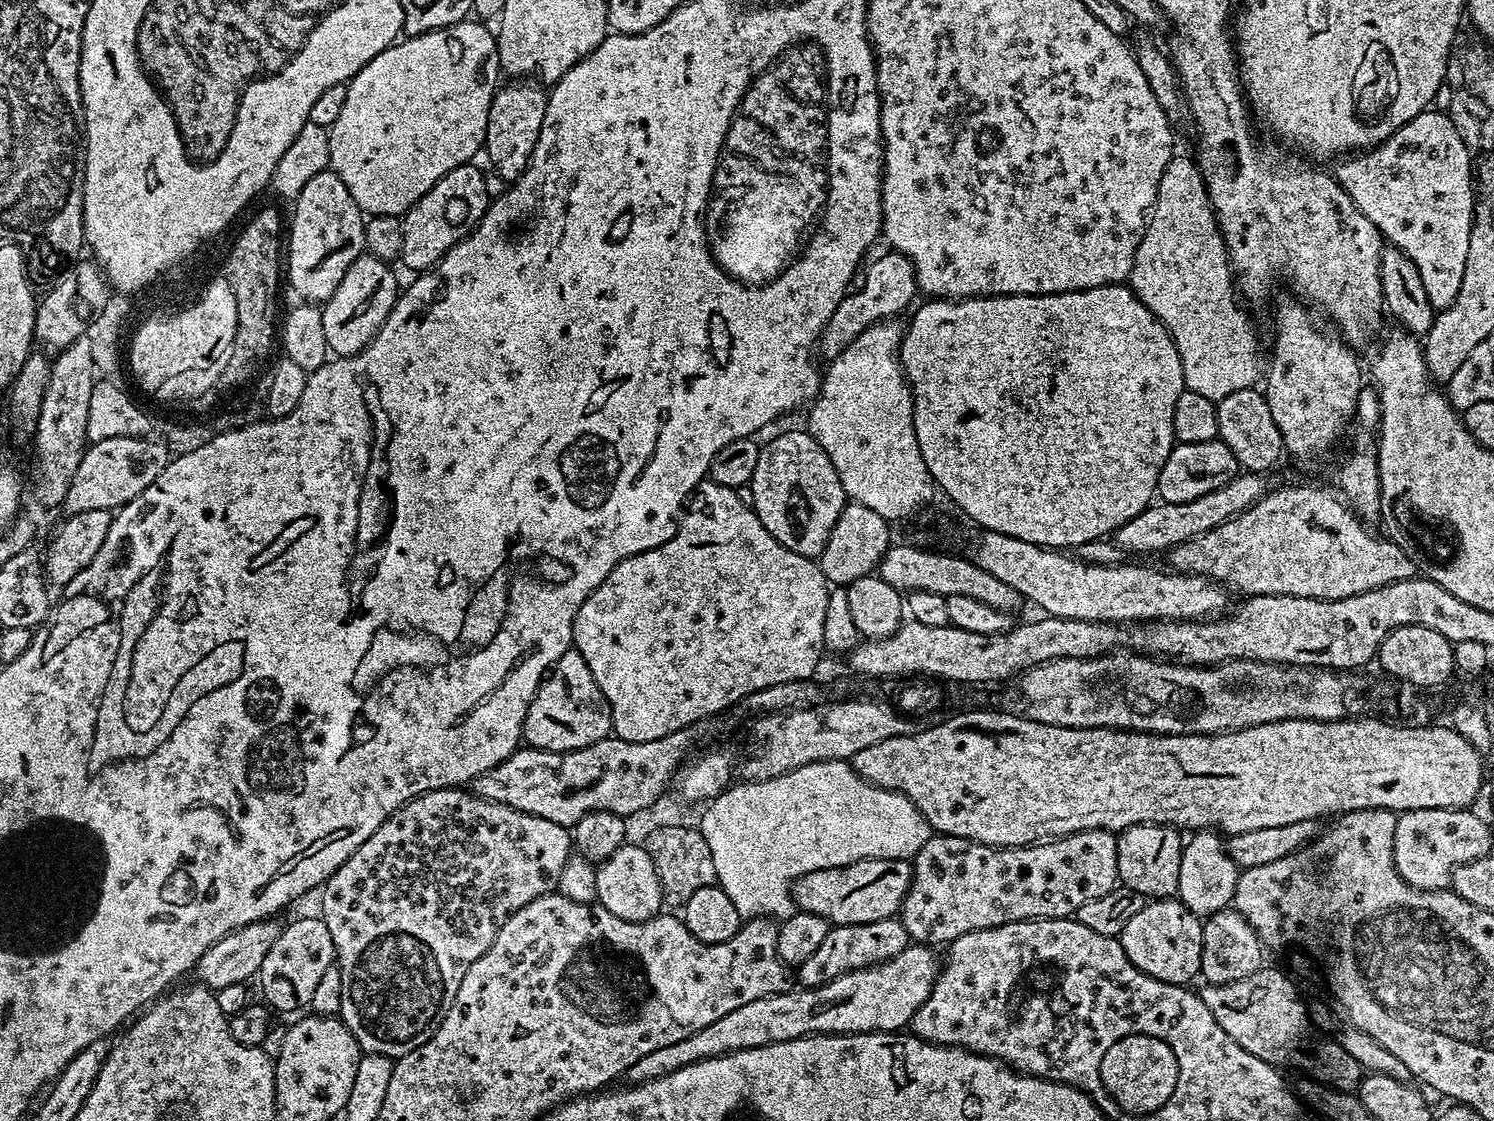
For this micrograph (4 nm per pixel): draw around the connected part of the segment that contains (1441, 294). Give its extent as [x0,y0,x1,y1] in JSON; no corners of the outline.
[1334,111,1478,310]

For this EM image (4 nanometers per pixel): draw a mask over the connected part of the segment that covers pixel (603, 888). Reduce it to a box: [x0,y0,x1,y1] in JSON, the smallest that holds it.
[596,842,665,922]

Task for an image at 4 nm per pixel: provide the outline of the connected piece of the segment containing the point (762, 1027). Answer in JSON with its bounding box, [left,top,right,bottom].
[626,943,941,1085]

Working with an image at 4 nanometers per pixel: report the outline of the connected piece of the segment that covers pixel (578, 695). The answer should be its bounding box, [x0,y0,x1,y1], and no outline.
[523,646,610,752]

